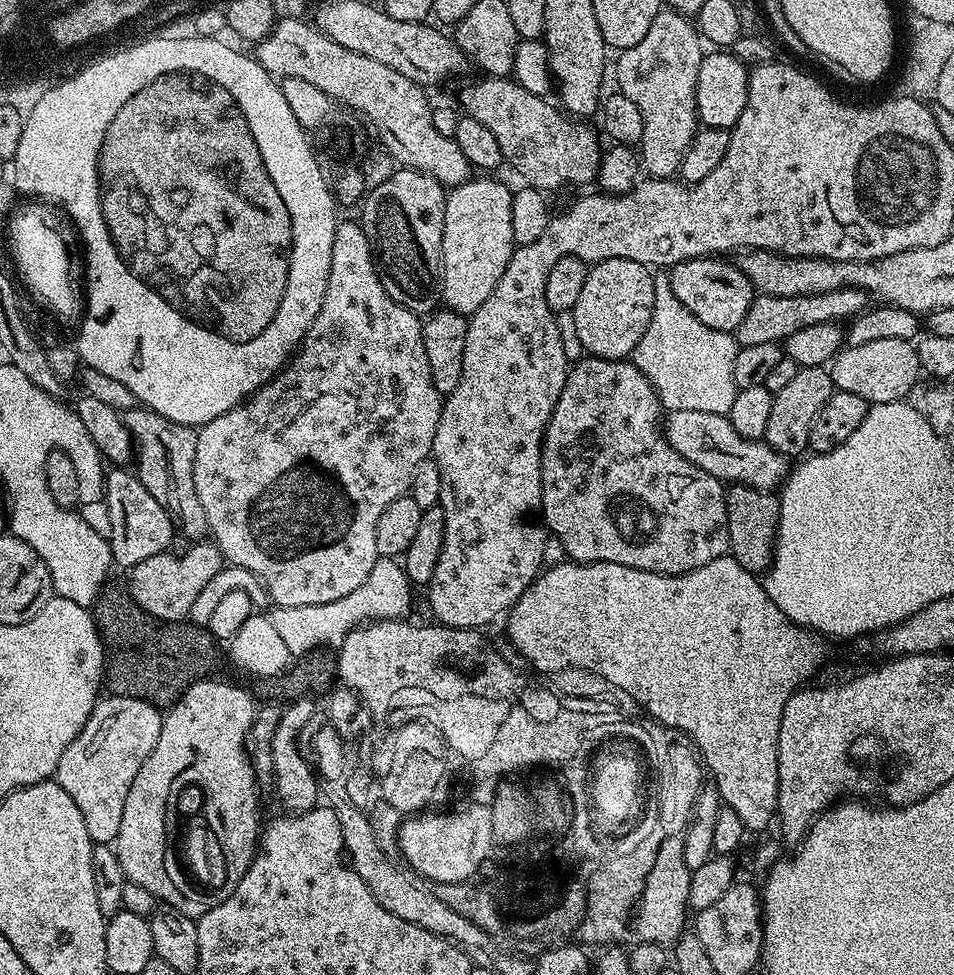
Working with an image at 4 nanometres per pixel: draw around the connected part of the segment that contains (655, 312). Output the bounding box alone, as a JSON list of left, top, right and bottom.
[630,274,738,416]

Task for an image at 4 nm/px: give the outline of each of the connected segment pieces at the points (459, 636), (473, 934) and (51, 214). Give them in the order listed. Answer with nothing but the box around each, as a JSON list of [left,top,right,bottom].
[[336,619,517,717],[334,798,484,946],[8,202,86,329]]

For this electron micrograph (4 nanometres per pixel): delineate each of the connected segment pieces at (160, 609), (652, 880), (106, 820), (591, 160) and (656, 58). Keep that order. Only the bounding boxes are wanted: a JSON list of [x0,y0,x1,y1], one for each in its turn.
[[126,542,222,622],[635,835,692,946],[55,695,164,844],[459,76,602,194],[616,8,703,180]]

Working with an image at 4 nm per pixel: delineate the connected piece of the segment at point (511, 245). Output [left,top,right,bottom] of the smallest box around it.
[440,178,518,317]

